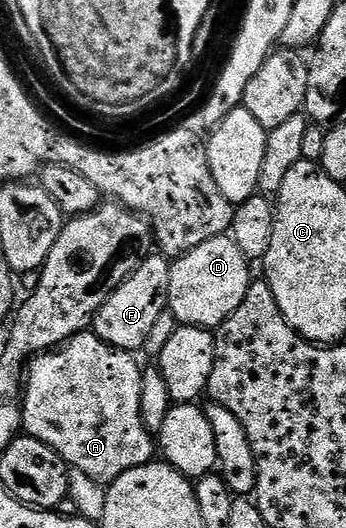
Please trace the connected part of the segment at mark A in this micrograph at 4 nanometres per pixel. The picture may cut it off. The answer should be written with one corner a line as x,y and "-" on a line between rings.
89,330
71,337
62,347
36,357
28,365
25,380
25,404
21,408
24,431
51,445
70,469
83,470
87,478
95,478
95,482
106,486
113,484
119,474
150,463
155,456
155,436
141,417
142,369
133,360
136,359
130,353
104,344

